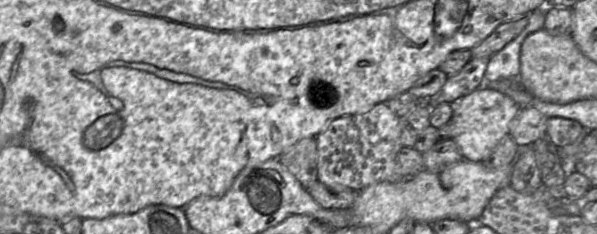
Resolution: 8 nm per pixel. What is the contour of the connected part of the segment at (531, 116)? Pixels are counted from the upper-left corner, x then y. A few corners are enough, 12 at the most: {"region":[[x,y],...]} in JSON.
{"region":[[522,108],[510,136],[520,148],[547,135],[547,119]]}

